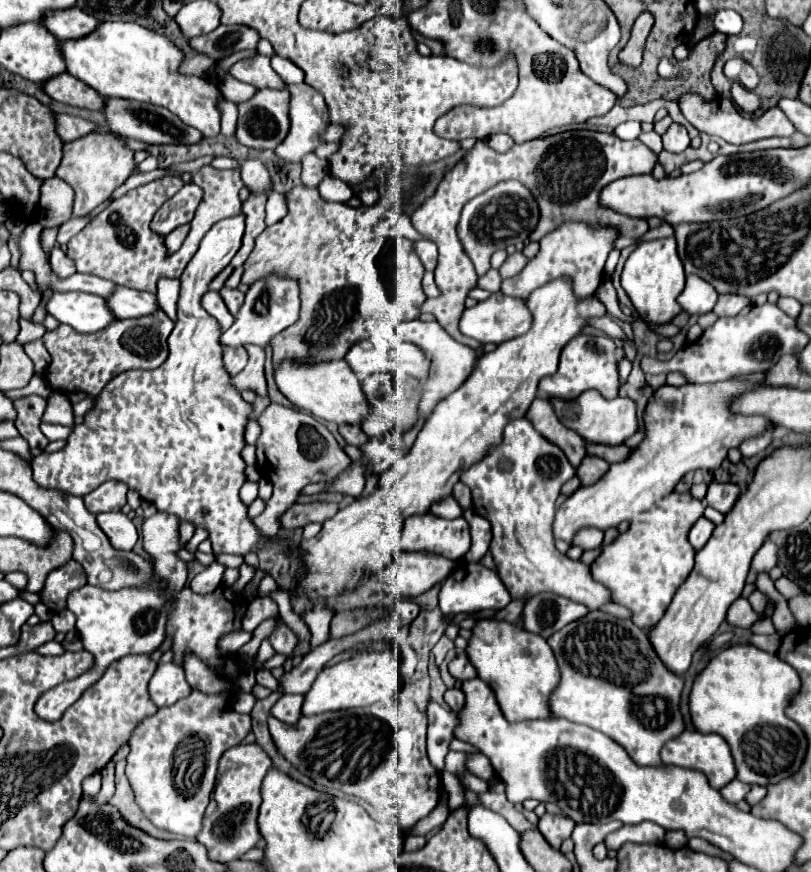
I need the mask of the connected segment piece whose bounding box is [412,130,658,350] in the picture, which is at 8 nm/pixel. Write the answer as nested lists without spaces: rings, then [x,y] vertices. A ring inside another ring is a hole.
[[[590,130],[564,132],[556,136],[536,138],[524,144],[514,144],[514,148],[510,148],[506,154],[498,154],[492,148],[488,148],[484,142],[476,142],[474,148],[468,154],[464,154],[464,158],[450,170],[450,174],[444,176],[436,194],[412,214],[414,228],[422,232],[424,236],[428,236],[438,246],[438,252],[440,252],[434,274],[436,274],[436,284],[442,296],[428,298],[422,304],[420,312],[434,314],[438,324],[444,326],[454,340],[474,350],[482,348],[476,340],[464,336],[458,328],[460,316],[464,312],[464,300],[468,292],[476,286],[478,276],[474,272],[472,260],[466,256],[456,236],[456,224],[460,220],[462,206],[474,196],[492,188],[496,182],[510,180],[510,178],[520,180],[524,186],[530,188],[530,192],[538,200],[540,222],[536,230],[530,234],[532,240],[542,240],[546,232],[556,230],[564,222],[586,222],[586,224],[592,224],[592,228],[600,228],[600,226],[620,228],[620,236],[614,248],[622,250],[640,240],[640,236],[648,230],[648,222],[640,218],[620,216],[608,208],[602,208],[598,202],[600,190],[606,184],[624,176],[650,174],[656,162],[658,162],[658,156],[640,140],[624,142],[616,134],[602,134],[602,132],[590,132]]]

